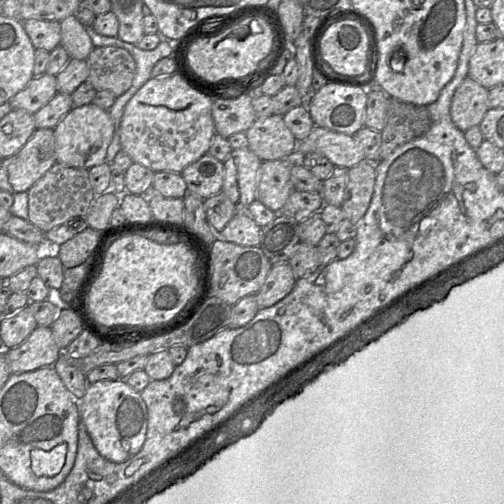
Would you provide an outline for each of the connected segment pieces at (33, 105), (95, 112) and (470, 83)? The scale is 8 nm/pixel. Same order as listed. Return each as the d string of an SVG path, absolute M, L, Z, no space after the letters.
M44 73L34 77L23 90L11 98L9 103L14 110L35 114L57 93L56 76Z
M94 103L73 107L54 128L56 163L90 169L106 161L108 147L114 136L114 123L108 112Z
M466 77L454 93L450 115L455 126L465 133L471 127L480 125L489 108L489 89Z

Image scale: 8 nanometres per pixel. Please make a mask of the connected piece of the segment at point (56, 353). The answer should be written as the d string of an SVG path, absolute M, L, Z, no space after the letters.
M38 326L19 346L6 350L6 360L11 374L51 367L63 351L57 346L51 327Z

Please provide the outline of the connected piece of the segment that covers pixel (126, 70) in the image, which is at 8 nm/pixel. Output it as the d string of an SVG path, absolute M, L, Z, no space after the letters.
M117 46L94 47L87 57L89 75L87 82L97 90L107 90L116 97L132 85L136 74L133 56Z

